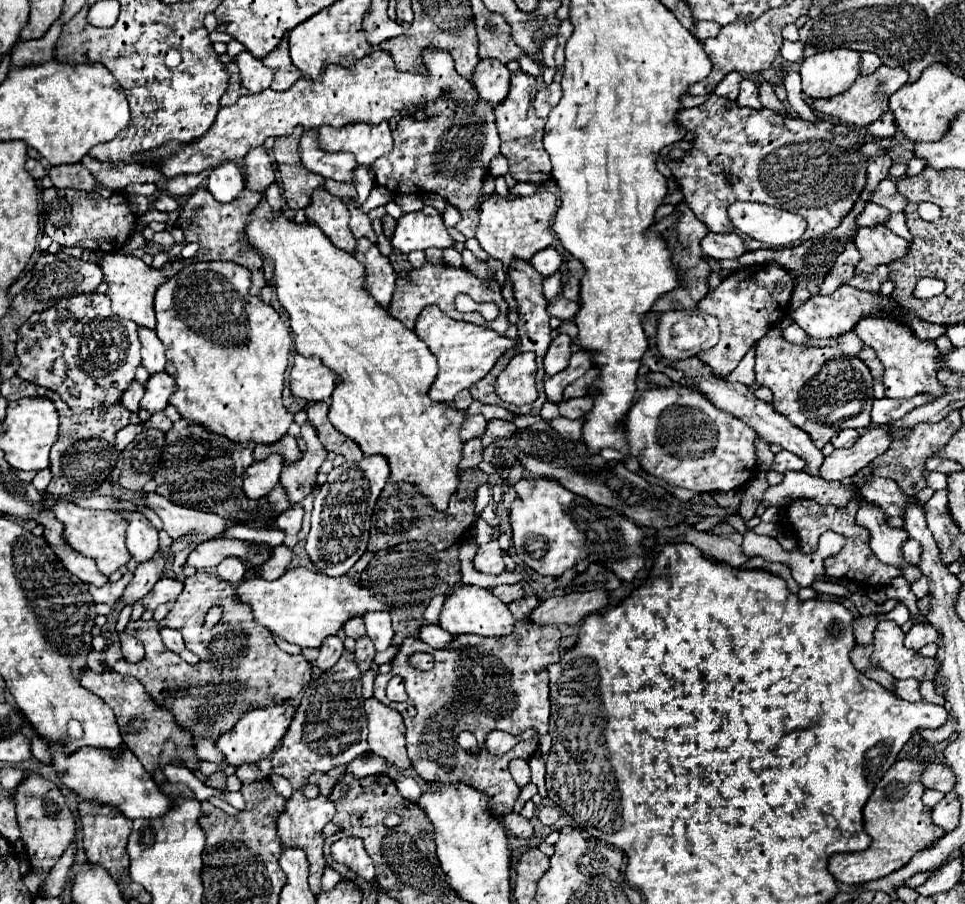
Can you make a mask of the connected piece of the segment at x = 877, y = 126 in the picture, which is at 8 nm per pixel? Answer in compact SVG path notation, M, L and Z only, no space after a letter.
M887 111L879 121L875 121L875 123L871 123L871 125L867 125L865 129L867 129L867 133L871 133L873 137L879 137L879 139L887 137L887 139L891 139L891 137L895 135L895 131L897 131L895 121L893 121L893 113L891 113L891 111Z

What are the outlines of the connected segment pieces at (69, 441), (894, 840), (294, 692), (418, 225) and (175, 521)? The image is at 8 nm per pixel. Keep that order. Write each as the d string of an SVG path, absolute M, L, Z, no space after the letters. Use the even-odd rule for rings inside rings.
M19 375L3 381L1 395L9 401L45 395L45 397L53 399L55 407L59 409L59 417L61 417L59 437L57 437L55 445L51 447L53 479L47 487L47 491L53 495L69 495L69 493L87 495L87 493L95 491L101 485L101 481L105 481L109 477L109 473L113 471L113 467L119 459L119 451L115 449L115 433L127 425L141 423L137 413L125 409L121 401L119 401L119 405L105 405L103 409L89 409L83 413L71 413L71 409L67 409L67 403L63 403L63 399L53 389L43 389L39 385L31 385L29 381L23 381Z
M901 759L889 767L873 789L867 805L863 807L863 827L871 837L871 845L857 853L835 853L829 857L829 873L847 885L861 885L873 879L881 879L897 869L901 869L913 853L925 849L933 841L945 835L943 829L933 825L931 811L921 803L925 787L919 775L923 773L923 763L913 759Z
M201 571L185 579L183 593L177 597L163 627L181 631L187 651L195 651L199 661L187 663L177 653L169 651L159 635L161 623L139 619L127 625L125 635L143 643L145 657L137 663L125 661L121 641L115 639L103 651L103 665L141 681L155 705L167 709L181 729L193 733L193 741L217 741L253 707L279 705L295 699L311 679L311 665L307 659L281 651L273 635L265 627L255 625L249 609L235 599L233 585L219 581L213 573ZM213 605L223 607L223 617L215 627L205 629L203 621Z
M423 207L421 211L405 213L397 219L395 233L389 237L393 249L401 253L411 253L415 249L429 247L451 247L453 239L449 237L441 215L433 207Z
M145 493L145 505L159 515L159 519L163 521L163 529L173 539L187 533L197 533L199 539L197 543L201 543L221 535L227 525L233 525L233 521L225 521L215 513L203 513L203 511L179 507L167 501L165 497L159 497L159 493Z

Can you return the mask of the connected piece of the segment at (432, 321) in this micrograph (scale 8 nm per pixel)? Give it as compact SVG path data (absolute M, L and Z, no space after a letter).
M425 307L417 317L417 325L413 331L429 345L431 353L437 357L439 373L429 389L429 397L441 403L451 403L459 391L469 389L473 383L483 379L493 369L495 361L515 345L513 339L503 337L493 329L449 319L437 307Z

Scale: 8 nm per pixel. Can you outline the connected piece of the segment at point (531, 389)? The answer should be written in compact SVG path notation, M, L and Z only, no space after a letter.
M534 352L515 355L497 377L497 395L513 405L533 403L537 399L535 372L537 370Z

